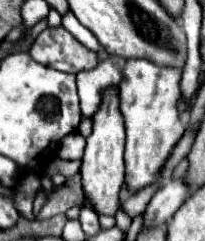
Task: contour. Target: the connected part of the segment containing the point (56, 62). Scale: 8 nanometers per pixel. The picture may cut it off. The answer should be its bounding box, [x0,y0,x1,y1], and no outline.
[29,26,99,74]

